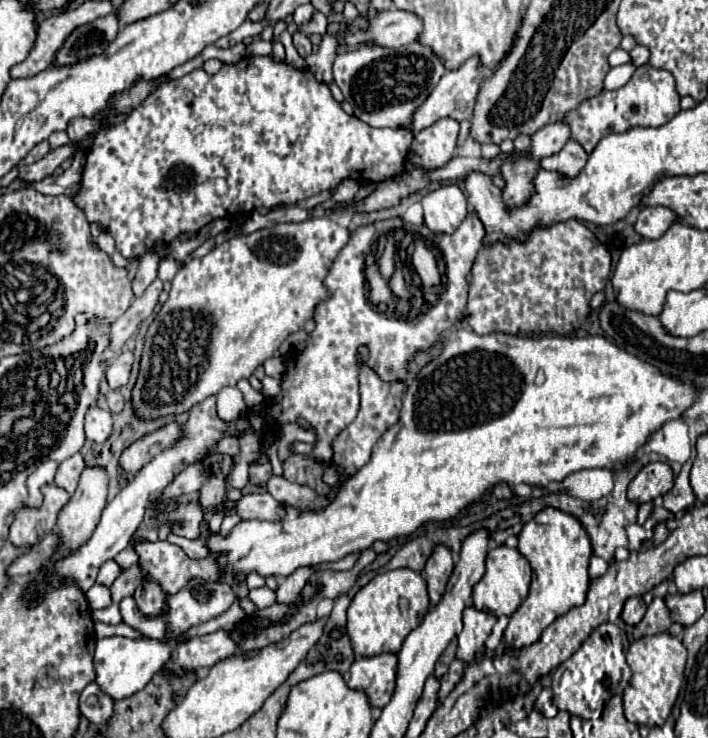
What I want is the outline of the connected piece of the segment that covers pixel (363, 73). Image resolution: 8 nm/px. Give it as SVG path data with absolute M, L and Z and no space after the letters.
M413 41L399 49L361 47L357 51L339 51L333 63L333 79L345 101L353 107L353 115L371 127L407 127L413 111L429 97L445 67L429 49Z

